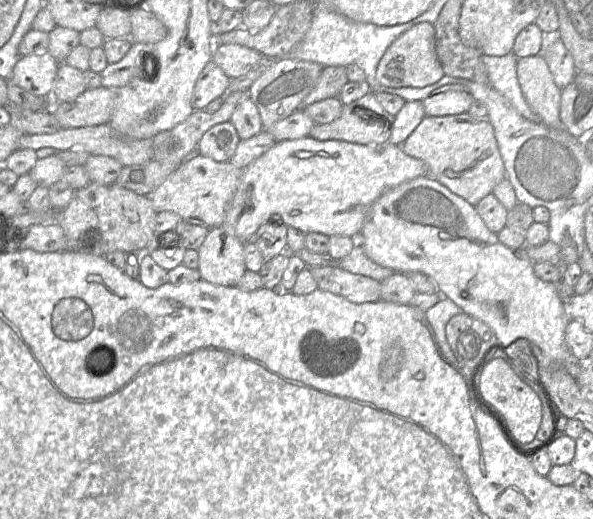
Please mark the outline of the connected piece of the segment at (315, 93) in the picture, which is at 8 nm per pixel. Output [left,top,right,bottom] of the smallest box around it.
[301,66,348,108]

